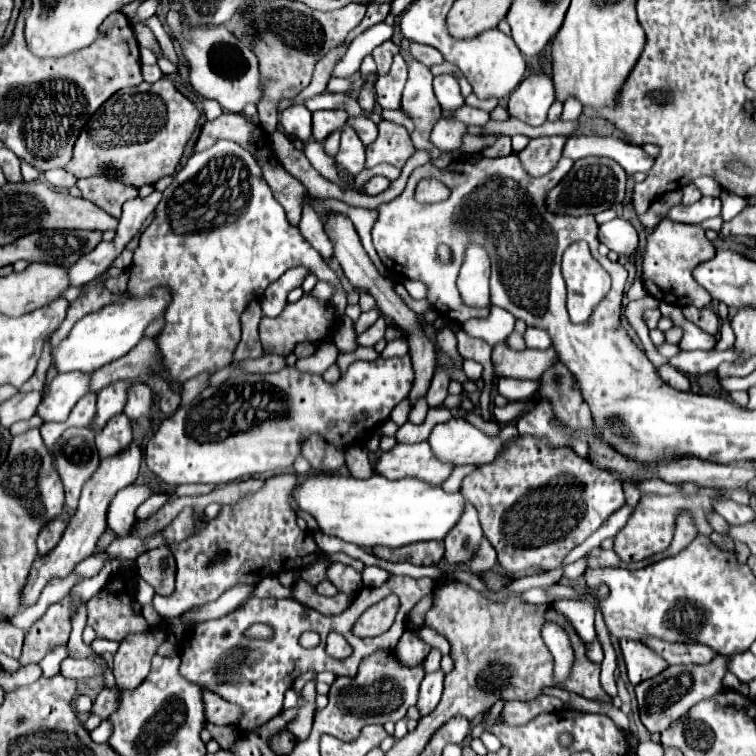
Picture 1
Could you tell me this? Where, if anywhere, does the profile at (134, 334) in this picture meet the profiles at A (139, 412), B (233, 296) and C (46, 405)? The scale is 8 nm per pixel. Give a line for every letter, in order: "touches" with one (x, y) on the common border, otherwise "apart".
A: apart
B: touches (151, 294)
C: touches (75, 370)

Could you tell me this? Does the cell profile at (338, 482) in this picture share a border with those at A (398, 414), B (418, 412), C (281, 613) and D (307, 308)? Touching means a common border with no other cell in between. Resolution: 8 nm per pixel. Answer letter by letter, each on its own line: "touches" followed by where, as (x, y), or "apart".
A: apart
B: apart
C: apart
D: apart

